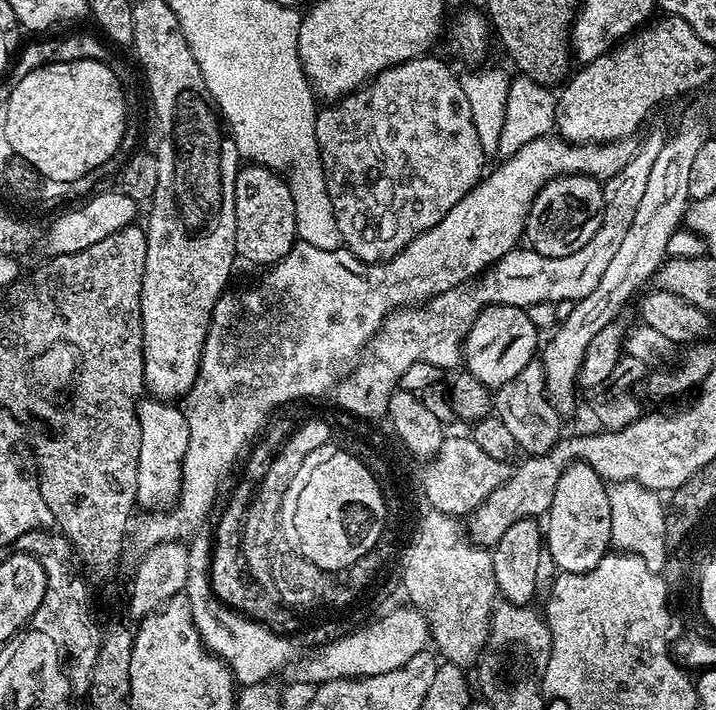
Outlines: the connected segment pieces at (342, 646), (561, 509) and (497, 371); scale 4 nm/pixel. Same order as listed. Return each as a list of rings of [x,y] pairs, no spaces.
[[[413,606],[400,607],[389,615],[368,622],[348,634],[340,634],[323,643],[325,651],[320,656],[322,681],[359,679],[362,676],[377,676],[392,669],[400,669],[412,657],[421,655],[431,641],[431,630],[423,613]]]
[[[579,462],[569,464],[558,478],[552,505],[546,513],[548,528],[546,524],[543,539],[560,572],[592,570],[608,555],[612,543],[608,489],[609,485],[590,465]]]
[[[490,305],[482,309],[464,338],[463,367],[487,388],[498,389],[510,382],[531,360],[537,359],[540,336],[529,313],[514,305]]]

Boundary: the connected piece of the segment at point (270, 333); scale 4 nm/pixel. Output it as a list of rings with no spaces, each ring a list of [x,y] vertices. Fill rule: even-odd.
[[[559,134],[534,138],[512,156],[501,159],[501,164],[493,172],[491,169],[475,188],[471,188],[453,206],[450,214],[442,218],[442,222],[410,241],[398,255],[383,264],[368,264],[343,246],[334,250],[318,250],[318,246],[298,242],[284,260],[279,260],[265,271],[268,273],[257,284],[249,288],[233,287],[223,292],[212,311],[212,321],[200,355],[200,375],[182,400],[190,442],[184,455],[180,495],[174,506],[153,515],[156,517],[148,524],[149,541],[180,542],[200,532],[216,500],[220,479],[227,474],[236,455],[249,447],[248,436],[256,431],[259,433],[269,423],[268,415],[279,404],[304,400],[307,396],[320,396],[323,392],[331,393],[342,376],[340,367],[348,363],[351,365],[372,344],[380,324],[389,313],[419,305],[476,277],[515,249],[525,235],[530,206],[544,184],[559,176],[593,176],[601,182],[608,181],[630,162],[636,150],[637,145],[631,139],[606,144],[572,144]]]

